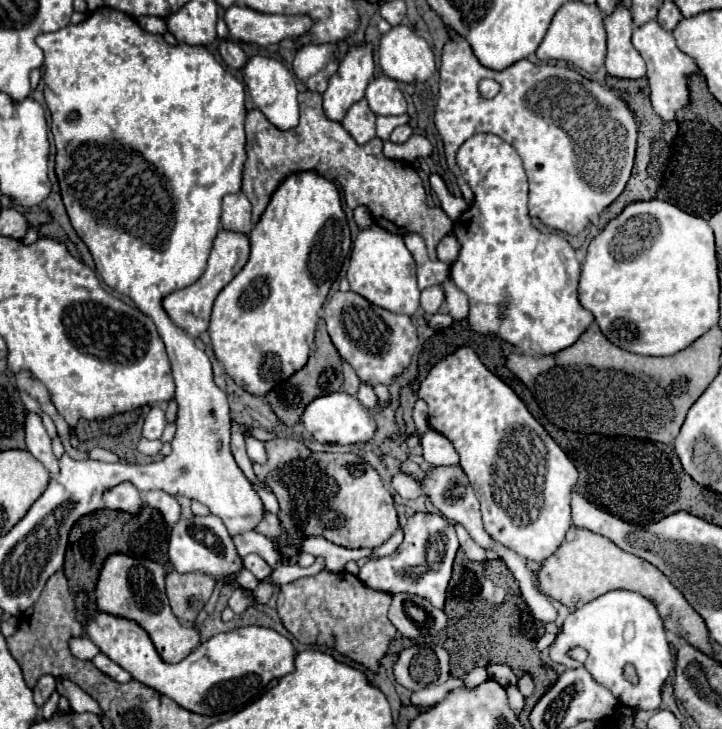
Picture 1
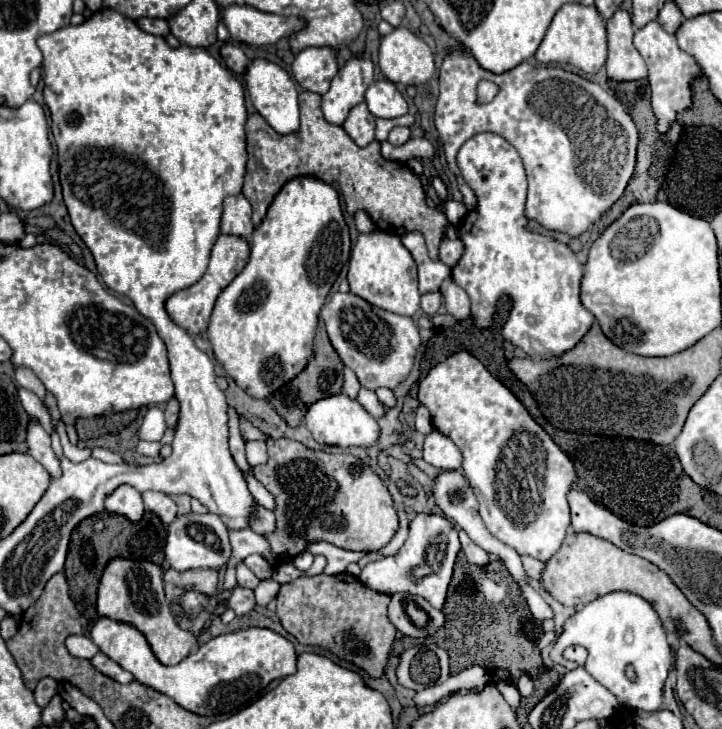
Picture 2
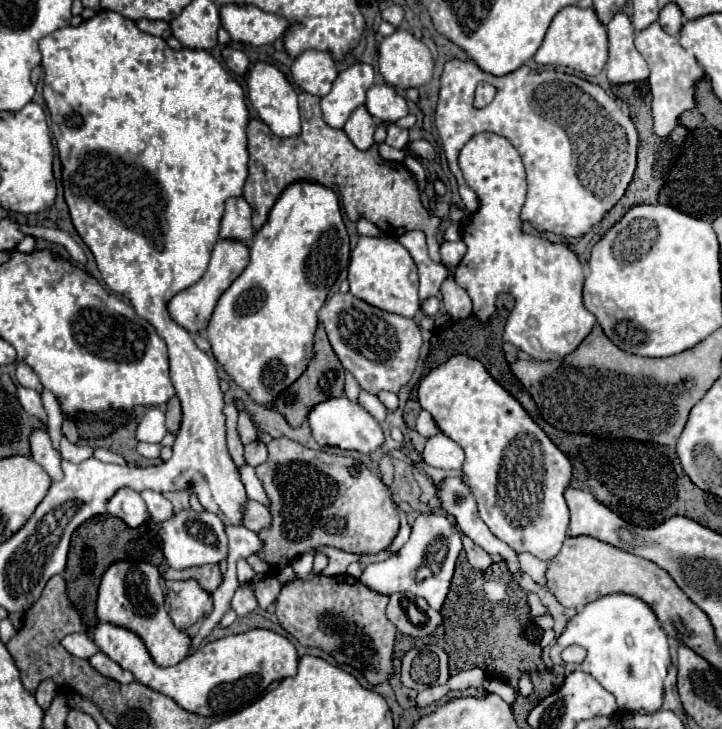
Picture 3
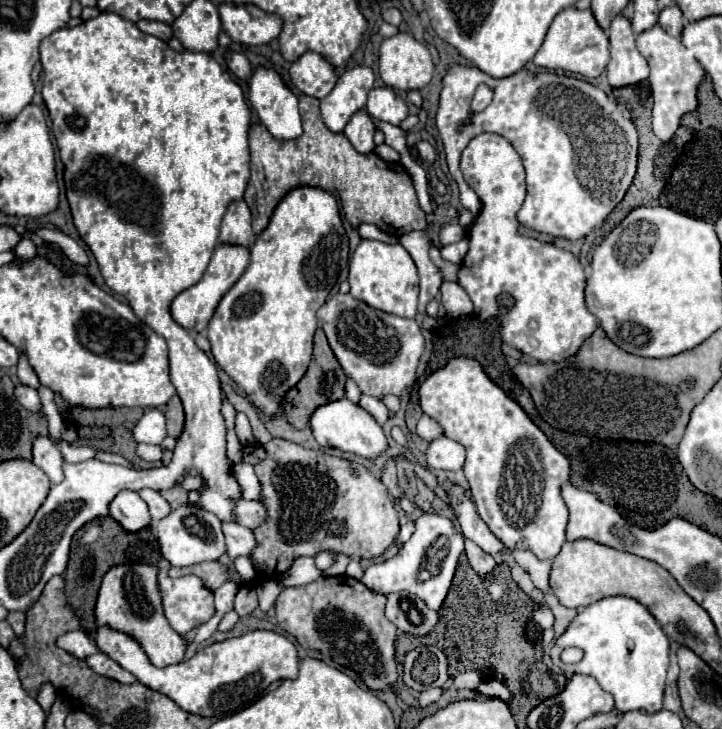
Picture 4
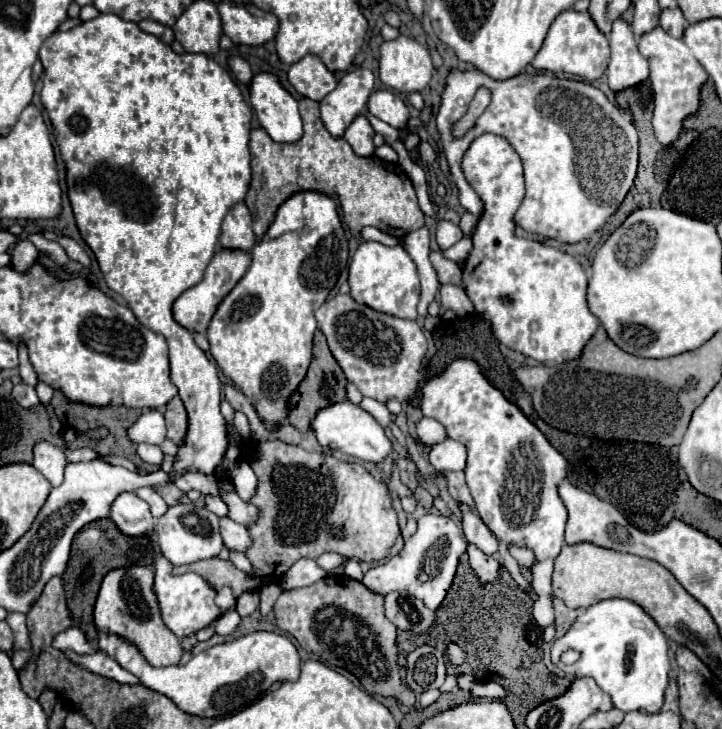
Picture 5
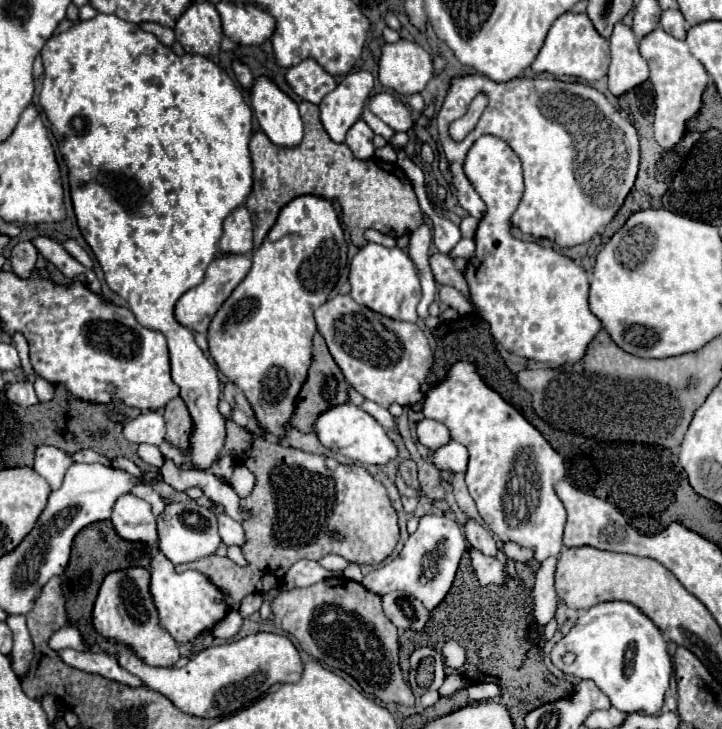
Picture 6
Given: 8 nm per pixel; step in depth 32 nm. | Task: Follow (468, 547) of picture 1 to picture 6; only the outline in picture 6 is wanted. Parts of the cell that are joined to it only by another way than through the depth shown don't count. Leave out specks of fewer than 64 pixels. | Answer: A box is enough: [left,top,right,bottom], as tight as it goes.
[470,548,510,586]

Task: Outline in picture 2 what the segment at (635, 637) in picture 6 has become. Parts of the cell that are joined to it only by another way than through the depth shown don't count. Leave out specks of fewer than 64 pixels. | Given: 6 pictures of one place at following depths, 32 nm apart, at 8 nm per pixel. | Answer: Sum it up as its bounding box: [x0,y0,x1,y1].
[550,592,672,712]

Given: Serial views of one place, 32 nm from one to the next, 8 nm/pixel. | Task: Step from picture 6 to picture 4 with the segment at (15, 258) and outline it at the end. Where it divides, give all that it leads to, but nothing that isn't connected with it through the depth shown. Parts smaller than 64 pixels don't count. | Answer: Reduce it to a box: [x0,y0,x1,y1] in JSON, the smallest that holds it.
[14,238,36,262]

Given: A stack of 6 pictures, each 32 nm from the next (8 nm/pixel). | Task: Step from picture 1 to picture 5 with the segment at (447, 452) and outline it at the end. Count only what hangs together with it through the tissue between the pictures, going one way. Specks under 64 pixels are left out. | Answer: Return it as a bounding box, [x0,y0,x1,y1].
[428,438,466,472]

